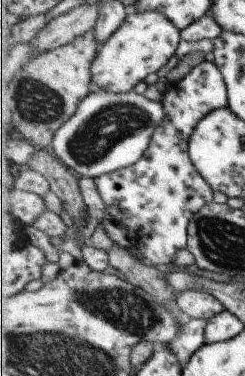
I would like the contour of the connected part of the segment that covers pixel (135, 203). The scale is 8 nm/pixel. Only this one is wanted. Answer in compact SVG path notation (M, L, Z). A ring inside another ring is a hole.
M203 62L194 67L185 79L178 84L171 85L169 91L162 96L165 119L159 124L150 146L145 155L129 167L97 176L94 183L105 205L106 212L111 214L118 224L121 224L129 234L133 246L139 249L144 257L149 259L153 266L173 262L177 251L187 249L189 238L189 225L194 215L207 204L213 202L214 188L199 173L194 160L190 156L190 139L198 123L212 111L226 108L229 95L223 72L213 62Z

